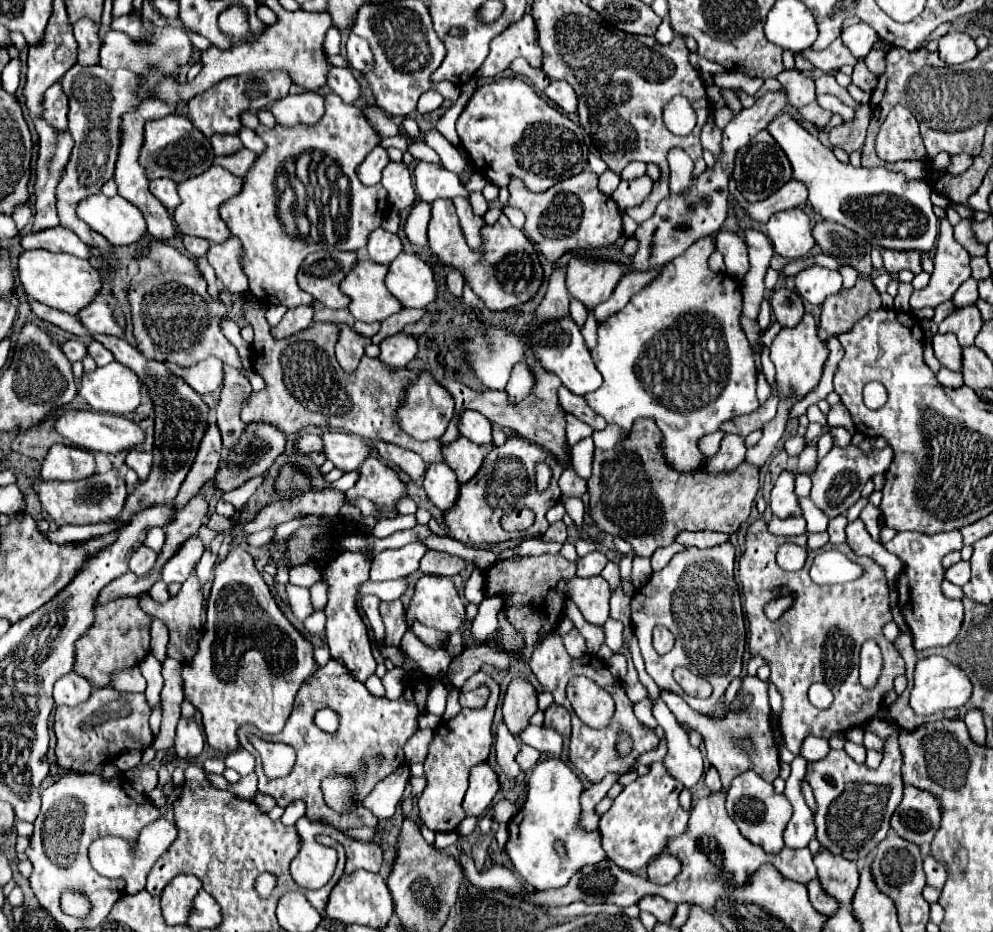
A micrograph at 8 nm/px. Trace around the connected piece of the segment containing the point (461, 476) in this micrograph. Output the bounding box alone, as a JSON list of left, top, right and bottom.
[442,436,482,484]

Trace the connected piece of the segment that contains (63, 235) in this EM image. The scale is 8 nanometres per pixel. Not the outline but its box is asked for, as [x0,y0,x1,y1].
[20,226,94,260]

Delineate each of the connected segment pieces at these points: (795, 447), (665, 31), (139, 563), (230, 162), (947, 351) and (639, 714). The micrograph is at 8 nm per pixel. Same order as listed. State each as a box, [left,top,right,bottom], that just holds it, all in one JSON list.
[[784,436,806,456],[654,18,674,44],[130,546,158,576],[214,148,254,176],[932,334,962,372],[634,698,656,728]]

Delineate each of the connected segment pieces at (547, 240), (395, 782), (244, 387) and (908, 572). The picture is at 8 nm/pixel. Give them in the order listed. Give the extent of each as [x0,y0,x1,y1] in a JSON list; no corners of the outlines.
[[508,170,622,262],[364,766,410,820],[216,366,252,458],[890,530,964,651]]

